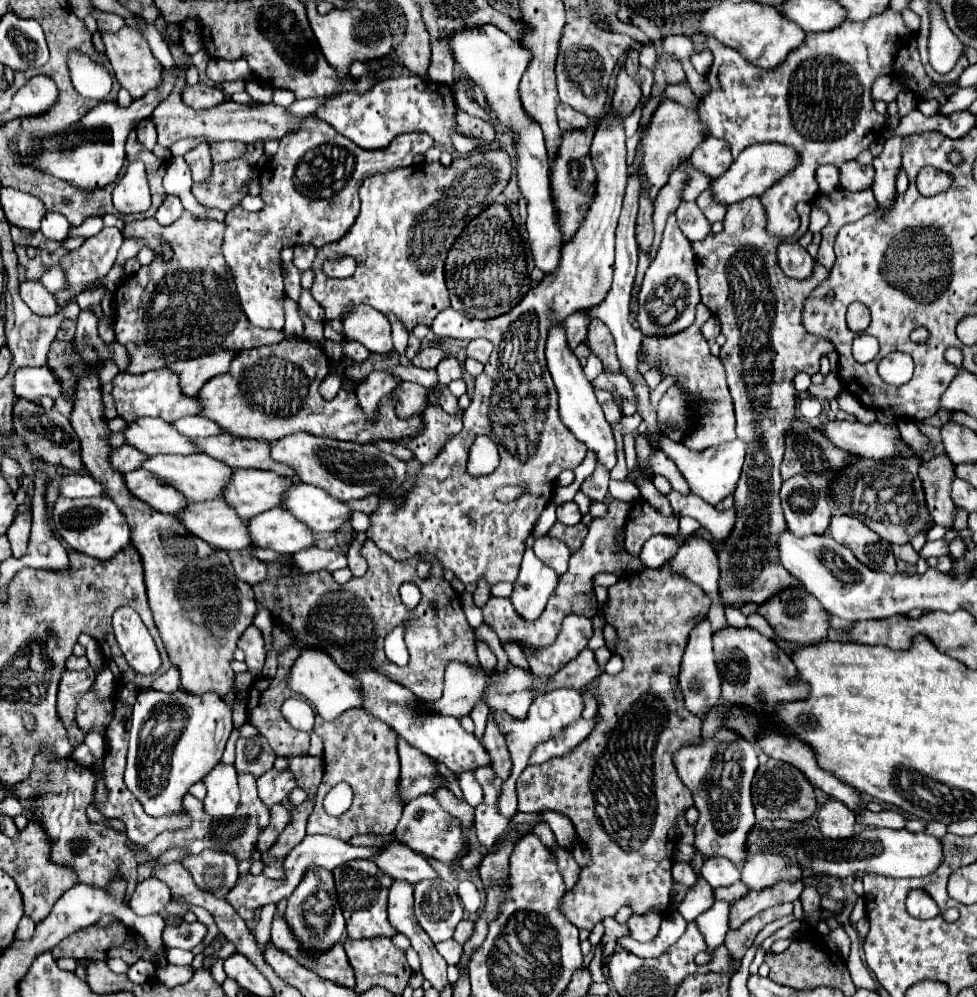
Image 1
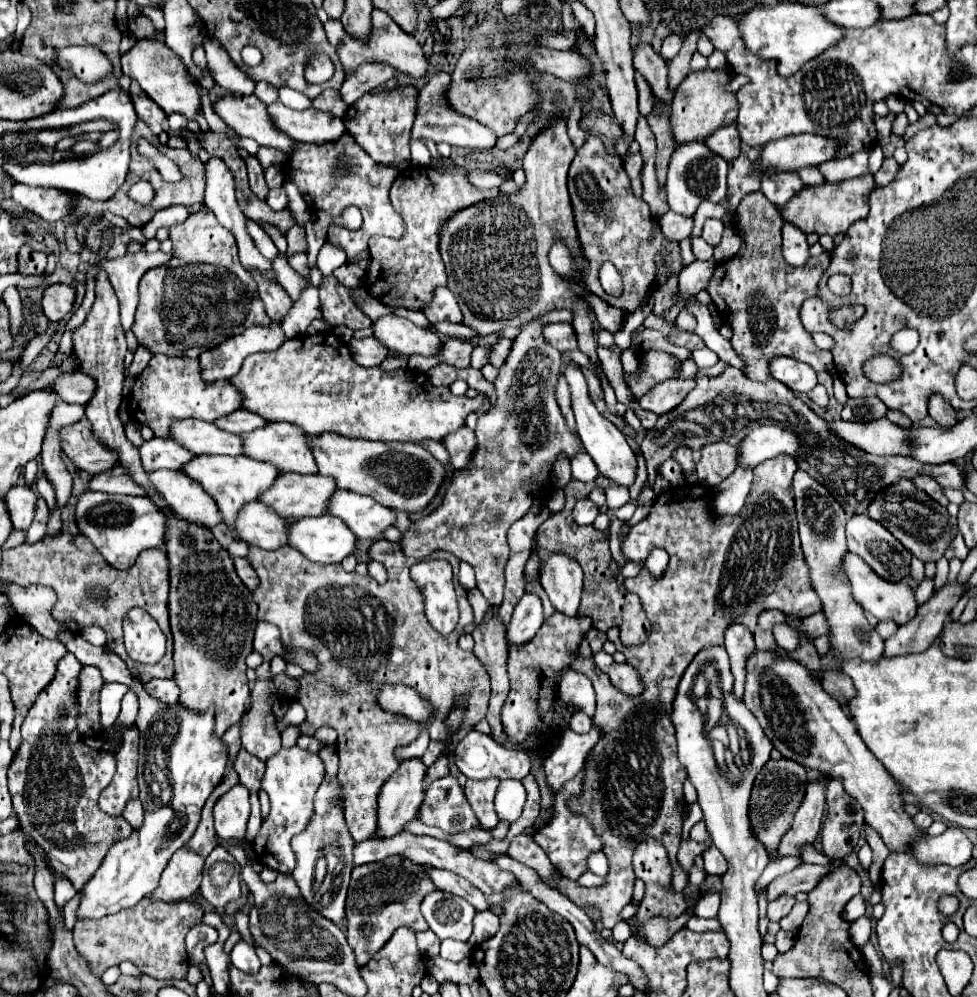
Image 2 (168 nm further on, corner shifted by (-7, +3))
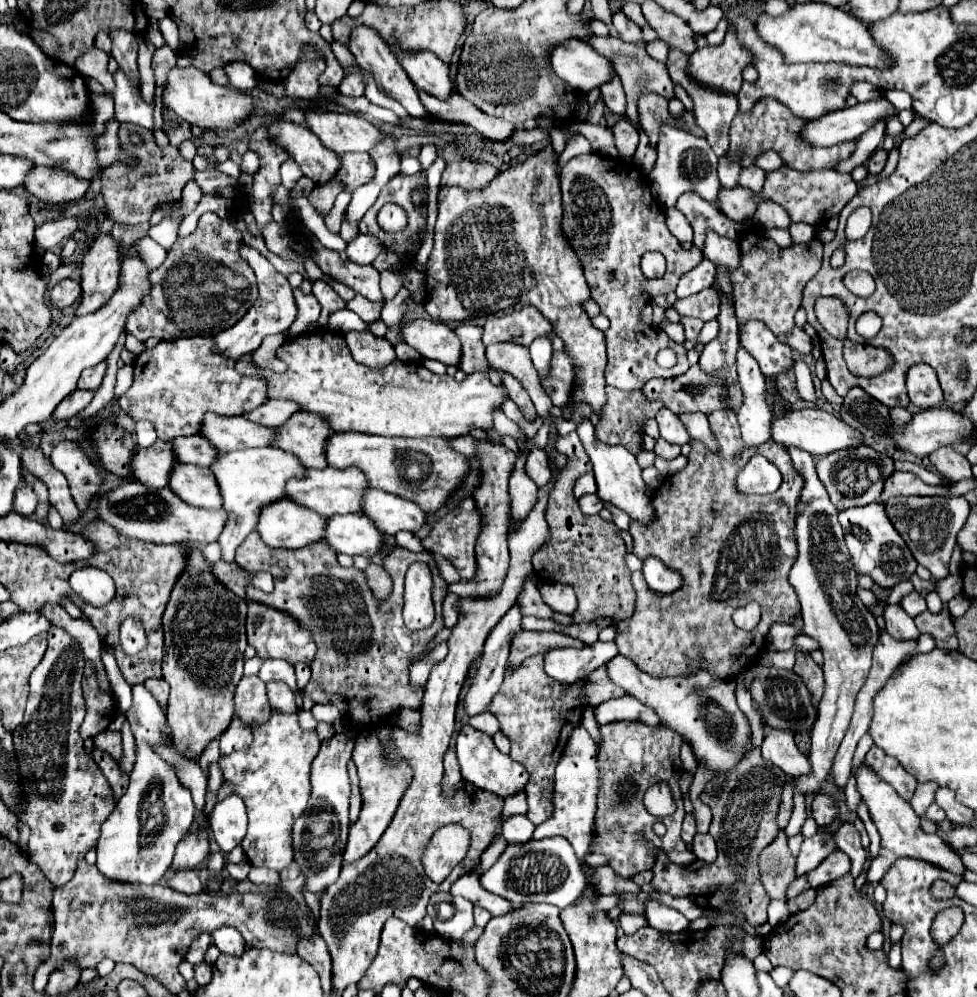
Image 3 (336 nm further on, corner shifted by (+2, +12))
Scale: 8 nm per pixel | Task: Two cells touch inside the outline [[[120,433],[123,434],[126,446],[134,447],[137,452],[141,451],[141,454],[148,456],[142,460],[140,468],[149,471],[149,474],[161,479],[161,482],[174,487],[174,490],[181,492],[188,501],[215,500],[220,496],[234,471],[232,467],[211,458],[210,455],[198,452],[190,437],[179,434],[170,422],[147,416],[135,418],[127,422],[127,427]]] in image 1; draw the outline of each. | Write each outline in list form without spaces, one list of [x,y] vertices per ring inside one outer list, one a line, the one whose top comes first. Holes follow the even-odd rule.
[[[135,418],[127,422],[127,427],[120,433],[123,434],[126,446],[134,447],[134,450],[147,456],[198,453],[190,437],[179,434],[170,422],[158,418]]]
[[[201,452],[190,455],[157,454],[148,456],[142,460],[142,464],[139,466],[142,470],[149,471],[149,474],[153,475],[154,478],[161,479],[161,482],[174,487],[174,490],[181,492],[185,499],[193,502],[210,501],[218,498],[234,471],[232,467],[228,467],[225,463]]]

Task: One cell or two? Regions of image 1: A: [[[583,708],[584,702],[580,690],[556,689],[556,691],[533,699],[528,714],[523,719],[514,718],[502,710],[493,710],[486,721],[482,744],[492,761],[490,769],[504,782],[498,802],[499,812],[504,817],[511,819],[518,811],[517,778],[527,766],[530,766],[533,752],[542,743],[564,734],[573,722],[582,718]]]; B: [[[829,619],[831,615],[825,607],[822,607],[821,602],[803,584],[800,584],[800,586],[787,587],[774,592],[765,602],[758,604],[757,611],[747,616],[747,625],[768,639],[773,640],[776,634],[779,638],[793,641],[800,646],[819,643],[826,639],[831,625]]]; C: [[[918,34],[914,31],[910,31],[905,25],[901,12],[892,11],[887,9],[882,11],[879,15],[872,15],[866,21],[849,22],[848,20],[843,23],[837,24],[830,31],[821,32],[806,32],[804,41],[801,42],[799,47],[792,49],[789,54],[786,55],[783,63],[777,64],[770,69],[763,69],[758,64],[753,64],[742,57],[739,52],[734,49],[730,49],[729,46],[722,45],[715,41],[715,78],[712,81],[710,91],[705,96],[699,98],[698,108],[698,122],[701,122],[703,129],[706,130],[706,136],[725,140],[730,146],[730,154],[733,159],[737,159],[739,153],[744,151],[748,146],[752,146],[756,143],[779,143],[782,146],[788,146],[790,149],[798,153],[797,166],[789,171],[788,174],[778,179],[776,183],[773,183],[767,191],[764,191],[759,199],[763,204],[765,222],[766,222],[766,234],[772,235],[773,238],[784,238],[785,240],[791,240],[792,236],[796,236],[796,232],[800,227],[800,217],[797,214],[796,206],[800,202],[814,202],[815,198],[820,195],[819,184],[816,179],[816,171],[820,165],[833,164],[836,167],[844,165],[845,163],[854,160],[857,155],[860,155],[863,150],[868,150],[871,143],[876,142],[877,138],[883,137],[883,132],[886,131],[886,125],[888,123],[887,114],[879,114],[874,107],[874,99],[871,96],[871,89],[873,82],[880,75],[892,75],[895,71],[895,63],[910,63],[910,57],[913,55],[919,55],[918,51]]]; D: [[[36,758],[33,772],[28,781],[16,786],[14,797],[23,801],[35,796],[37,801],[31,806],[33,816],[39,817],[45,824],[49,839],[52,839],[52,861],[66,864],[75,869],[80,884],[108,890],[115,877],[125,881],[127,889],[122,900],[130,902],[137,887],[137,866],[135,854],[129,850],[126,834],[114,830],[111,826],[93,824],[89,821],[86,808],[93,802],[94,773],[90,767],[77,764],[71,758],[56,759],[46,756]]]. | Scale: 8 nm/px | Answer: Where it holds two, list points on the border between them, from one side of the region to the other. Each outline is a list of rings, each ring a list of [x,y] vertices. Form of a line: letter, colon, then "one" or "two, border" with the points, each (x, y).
A: two, border (491, 715), (497, 730), (504, 739), (510, 757), (511, 770), (505, 782)
B: two, border (756, 612), (762, 616), (774, 633)
C: one
D: one

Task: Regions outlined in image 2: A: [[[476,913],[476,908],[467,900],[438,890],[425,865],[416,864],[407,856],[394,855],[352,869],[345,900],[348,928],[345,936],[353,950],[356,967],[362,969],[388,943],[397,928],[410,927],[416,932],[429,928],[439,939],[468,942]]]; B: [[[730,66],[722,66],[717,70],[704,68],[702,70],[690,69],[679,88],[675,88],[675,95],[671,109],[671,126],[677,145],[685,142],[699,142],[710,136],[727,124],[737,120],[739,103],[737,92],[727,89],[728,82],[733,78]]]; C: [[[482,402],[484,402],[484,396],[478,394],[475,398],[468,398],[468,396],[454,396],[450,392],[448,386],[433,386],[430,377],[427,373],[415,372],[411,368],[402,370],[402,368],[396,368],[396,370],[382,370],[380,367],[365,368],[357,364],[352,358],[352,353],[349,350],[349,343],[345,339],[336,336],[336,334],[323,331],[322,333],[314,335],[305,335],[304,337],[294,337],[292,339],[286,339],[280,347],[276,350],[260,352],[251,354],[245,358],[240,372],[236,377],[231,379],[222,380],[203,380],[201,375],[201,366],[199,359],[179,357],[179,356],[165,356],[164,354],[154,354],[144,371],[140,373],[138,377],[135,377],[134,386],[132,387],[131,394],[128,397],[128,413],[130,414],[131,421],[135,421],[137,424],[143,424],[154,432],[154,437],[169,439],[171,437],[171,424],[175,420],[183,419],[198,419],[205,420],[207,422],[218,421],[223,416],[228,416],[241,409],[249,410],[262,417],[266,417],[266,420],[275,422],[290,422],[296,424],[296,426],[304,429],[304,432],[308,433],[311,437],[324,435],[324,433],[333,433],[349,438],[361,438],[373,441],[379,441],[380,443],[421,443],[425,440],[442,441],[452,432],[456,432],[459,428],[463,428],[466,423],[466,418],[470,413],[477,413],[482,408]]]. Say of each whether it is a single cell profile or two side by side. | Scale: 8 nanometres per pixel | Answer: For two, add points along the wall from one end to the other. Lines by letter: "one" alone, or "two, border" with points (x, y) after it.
A: two, border (437, 889), (429, 893), (420, 902), (421, 915), (429, 927)
B: one
C: two, border (229, 379), (228, 381), (242, 395), (244, 408)

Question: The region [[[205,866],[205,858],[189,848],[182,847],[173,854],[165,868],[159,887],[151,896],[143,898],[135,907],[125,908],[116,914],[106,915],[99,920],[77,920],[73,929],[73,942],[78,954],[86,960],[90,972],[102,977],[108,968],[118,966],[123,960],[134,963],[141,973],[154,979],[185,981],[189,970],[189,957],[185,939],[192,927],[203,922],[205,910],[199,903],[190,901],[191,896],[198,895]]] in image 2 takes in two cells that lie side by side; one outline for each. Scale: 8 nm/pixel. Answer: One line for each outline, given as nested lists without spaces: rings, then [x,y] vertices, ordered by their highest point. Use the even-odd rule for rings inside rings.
[[[182,847],[173,854],[165,868],[159,887],[151,893],[151,900],[177,902],[198,895],[205,866],[205,858]]]
[[[145,897],[135,907],[125,908],[99,920],[77,920],[73,929],[73,942],[78,954],[86,960],[90,972],[102,977],[108,968],[123,960],[134,963],[141,973],[154,979],[185,981],[189,970],[189,957],[185,939],[192,927],[203,922],[205,910],[190,900],[164,902]]]

